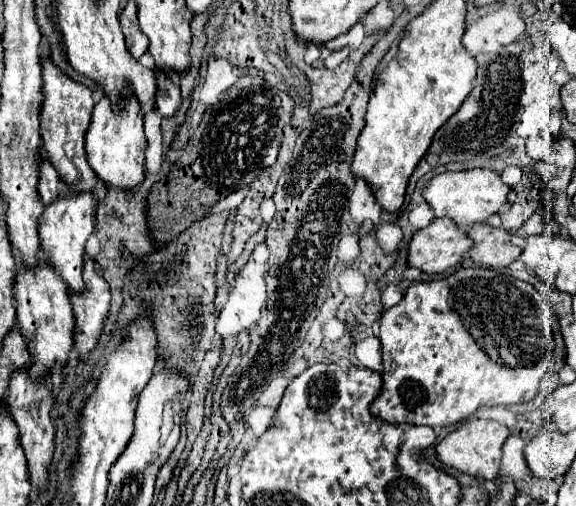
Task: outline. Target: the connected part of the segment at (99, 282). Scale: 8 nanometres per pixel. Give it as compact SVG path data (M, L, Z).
M88 255L84 257L84 283L86 283L86 289L82 293L68 291L72 309L74 309L74 317L76 317L76 327L74 327L74 351L76 351L76 355L88 355L96 347L102 325L104 325L106 315L108 315L108 307L110 307L108 283L104 281L104 277L98 275L96 263Z

